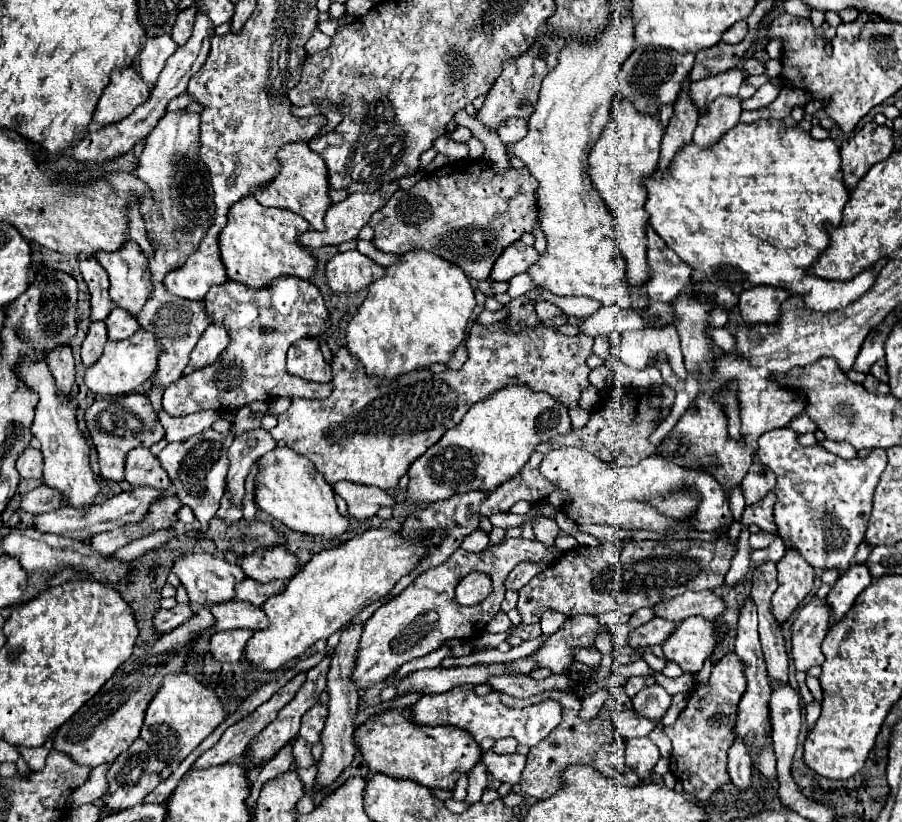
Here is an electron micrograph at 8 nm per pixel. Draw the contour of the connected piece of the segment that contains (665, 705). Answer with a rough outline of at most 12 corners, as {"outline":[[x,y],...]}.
{"outline":[[658,684],[632,698],[634,712],[660,722],[670,694]]}

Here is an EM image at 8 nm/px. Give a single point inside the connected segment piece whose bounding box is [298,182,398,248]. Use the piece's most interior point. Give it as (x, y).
(343, 221)

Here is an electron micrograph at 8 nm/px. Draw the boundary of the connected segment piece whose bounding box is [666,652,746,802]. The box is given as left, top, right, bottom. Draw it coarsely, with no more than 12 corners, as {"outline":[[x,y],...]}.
{"outline":[[728,652],[670,726],[670,772],[706,802],[730,782],[726,752],[744,690]]}

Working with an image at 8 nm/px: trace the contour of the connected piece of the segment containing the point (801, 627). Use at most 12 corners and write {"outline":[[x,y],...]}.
{"outline":[[812,600],[792,624],[796,672],[824,662],[826,600]]}

